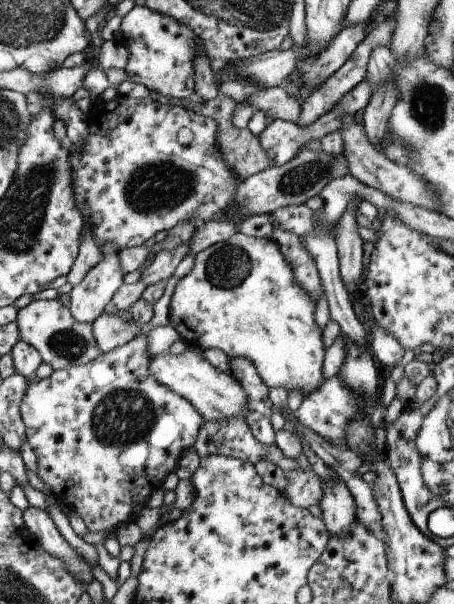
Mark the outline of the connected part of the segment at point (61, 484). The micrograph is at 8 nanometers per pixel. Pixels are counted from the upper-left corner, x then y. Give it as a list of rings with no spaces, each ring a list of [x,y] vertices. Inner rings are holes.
[[[187,254],[180,263],[178,263],[176,269],[172,275],[170,275],[170,278],[165,282],[165,289],[163,290],[162,296],[153,304],[152,318],[148,323],[141,325],[141,333],[135,339],[132,339],[132,342],[116,347],[108,352],[101,352],[88,364],[73,366],[68,370],[54,370],[49,377],[46,377],[46,379],[28,380],[26,392],[24,393],[23,399],[20,401],[19,413],[25,428],[26,441],[28,442],[32,453],[36,456],[38,478],[50,487],[51,495],[54,497],[55,501],[60,501],[60,504],[65,505],[70,510],[78,513],[88,529],[88,532],[115,531],[119,526],[135,522],[138,515],[142,512],[142,509],[146,507],[146,502],[152,491],[161,489],[163,480],[169,473],[174,472],[184,451],[193,448],[193,444],[199,433],[199,427],[204,423],[201,419],[201,415],[195,411],[195,408],[192,407],[190,403],[187,403],[182,397],[176,395],[176,393],[169,391],[164,385],[159,385],[150,378],[150,375],[147,375],[147,362],[149,361],[150,356],[145,351],[145,336],[147,335],[147,332],[152,327],[168,325],[167,316],[170,297],[172,296],[175,286],[179,283],[179,280],[190,273],[192,267],[194,267],[194,261],[195,254]]]

